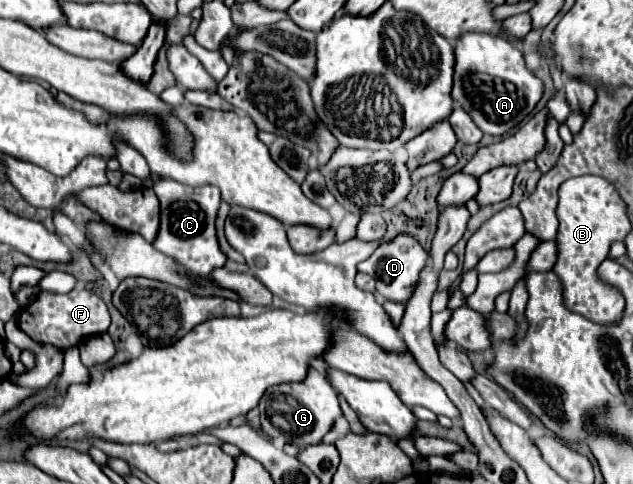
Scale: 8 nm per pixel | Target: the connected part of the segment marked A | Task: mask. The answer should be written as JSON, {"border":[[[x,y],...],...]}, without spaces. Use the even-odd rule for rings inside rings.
{"border":[[[464,33],[456,41],[454,57],[452,99],[488,135],[504,135],[518,127],[542,97],[542,81],[526,69],[522,51],[504,35]]]}

